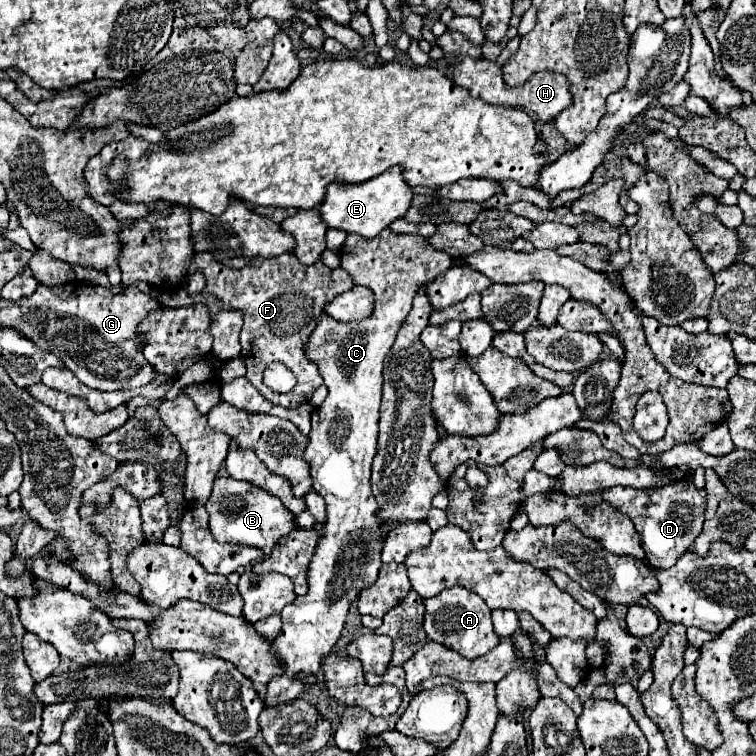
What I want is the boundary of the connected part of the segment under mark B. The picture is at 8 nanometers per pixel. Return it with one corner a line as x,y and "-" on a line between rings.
220,477
214,481
206,511
210,515
210,531
214,539
220,543
250,545
262,549
266,555
282,535
288,535
288,531
294,529
294,515
282,505
278,497
268,495
264,489
248,481
236,481
232,477

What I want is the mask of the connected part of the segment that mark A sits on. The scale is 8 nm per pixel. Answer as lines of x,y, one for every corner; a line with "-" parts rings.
464,587
444,589
436,597
424,599
424,605
426,605
424,631
430,641
442,643
448,649
458,651
466,659
482,657
500,643
500,637
494,633
494,627
490,621
490,609
478,595
466,591

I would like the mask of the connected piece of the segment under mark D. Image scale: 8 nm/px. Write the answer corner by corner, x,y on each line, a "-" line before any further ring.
684,477
678,483
664,485
660,489
628,489
628,487
612,487
604,493
594,495
580,495
578,501
584,501
586,505
598,505
602,501
608,501
618,511
628,515
640,535
642,549
646,553
646,559
656,569
668,569
672,567
682,553
686,553
694,539
702,531
704,523
704,509
706,509
706,491
698,491
690,477

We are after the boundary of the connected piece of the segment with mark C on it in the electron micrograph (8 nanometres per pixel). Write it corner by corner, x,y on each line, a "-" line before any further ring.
390,229
382,231
378,239
366,239
362,235
348,234
342,245
342,267
354,277
358,285
366,285
372,289
376,307
374,313
362,321
350,321
340,323
332,319
330,315
322,315
318,321
318,327
310,335
306,343
306,355
318,365
320,375
324,379
324,385
328,387
328,397
320,407
312,413
312,431
310,431
310,443
304,451
304,459
310,463
310,475
314,481
316,493
320,493
326,501
326,525
318,539
316,553
308,565
308,593
302,597
296,597
292,605
286,605
282,609
282,631
274,639
274,647
282,657
284,663
284,675
274,677
268,683
266,693
266,707
276,707
280,703
288,703
292,699
298,699
306,685
302,685
300,679
294,679
296,673
318,673
320,663
332,647
336,645
340,631
344,627
346,615
354,599
360,595
364,587
370,587
374,579
378,577
378,569
382,565
380,551
384,541
378,539
378,505
370,489
370,469
372,459
376,455
376,441
378,441
378,417
380,417
380,397
382,397
382,361
386,353
390,351
396,333
406,319
406,315
412,309
414,295
422,285
436,279
440,273
444,273
452,265
452,257
446,255
446,251
434,251
426,237
420,235
404,235
394,233

